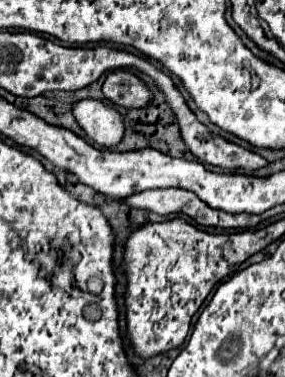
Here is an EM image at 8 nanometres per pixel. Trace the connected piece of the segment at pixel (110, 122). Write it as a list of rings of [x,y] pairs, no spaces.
[[[81,99],[73,105],[73,115],[79,127],[99,145],[115,147],[123,137],[123,119],[107,103],[95,99]]]

